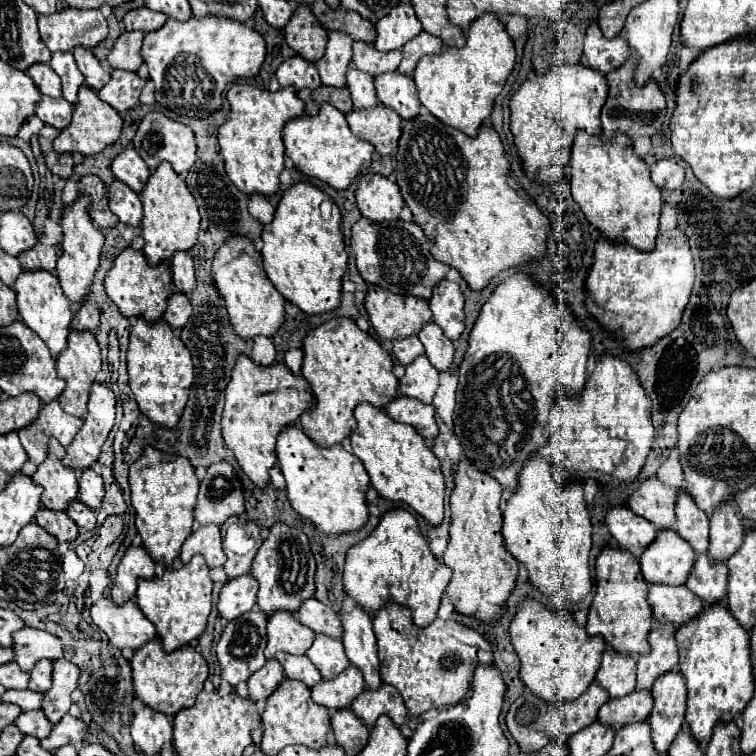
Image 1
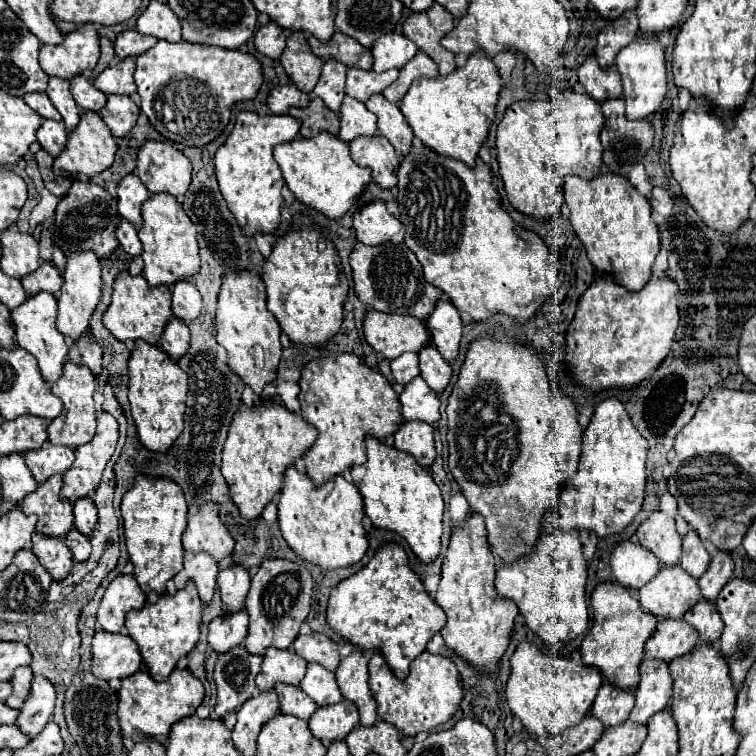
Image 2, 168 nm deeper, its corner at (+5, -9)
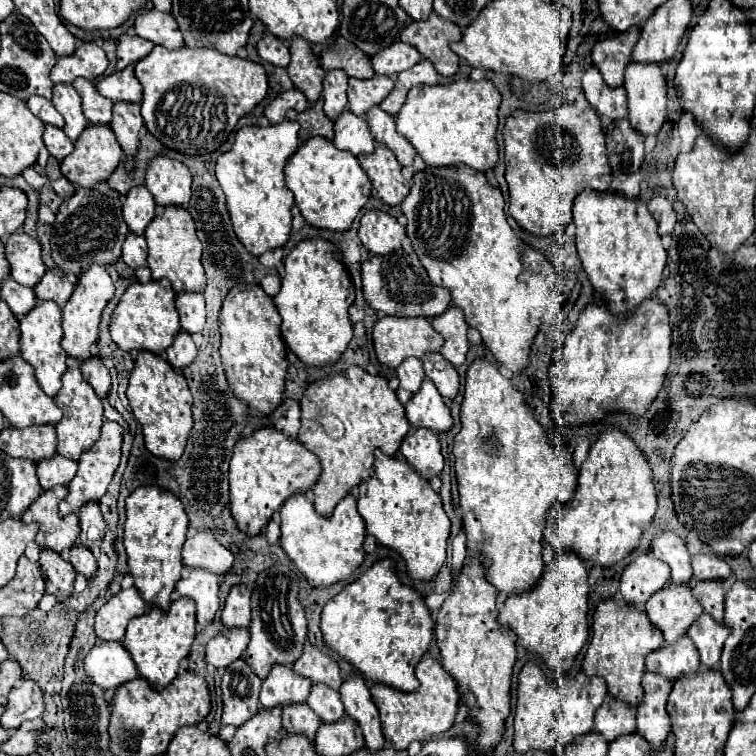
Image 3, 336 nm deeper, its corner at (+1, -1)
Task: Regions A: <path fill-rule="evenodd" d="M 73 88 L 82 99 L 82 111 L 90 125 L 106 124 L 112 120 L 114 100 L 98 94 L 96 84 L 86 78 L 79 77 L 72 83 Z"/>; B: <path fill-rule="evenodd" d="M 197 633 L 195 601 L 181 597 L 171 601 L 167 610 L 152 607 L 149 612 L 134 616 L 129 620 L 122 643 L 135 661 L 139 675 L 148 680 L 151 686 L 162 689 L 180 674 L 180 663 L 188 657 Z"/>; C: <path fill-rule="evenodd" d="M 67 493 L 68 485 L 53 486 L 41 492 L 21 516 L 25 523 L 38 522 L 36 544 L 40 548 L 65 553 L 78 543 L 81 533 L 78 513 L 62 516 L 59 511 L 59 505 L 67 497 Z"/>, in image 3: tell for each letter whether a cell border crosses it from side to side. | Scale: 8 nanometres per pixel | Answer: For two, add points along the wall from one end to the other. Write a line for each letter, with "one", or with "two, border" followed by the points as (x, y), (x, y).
A: one
B: one
C: one

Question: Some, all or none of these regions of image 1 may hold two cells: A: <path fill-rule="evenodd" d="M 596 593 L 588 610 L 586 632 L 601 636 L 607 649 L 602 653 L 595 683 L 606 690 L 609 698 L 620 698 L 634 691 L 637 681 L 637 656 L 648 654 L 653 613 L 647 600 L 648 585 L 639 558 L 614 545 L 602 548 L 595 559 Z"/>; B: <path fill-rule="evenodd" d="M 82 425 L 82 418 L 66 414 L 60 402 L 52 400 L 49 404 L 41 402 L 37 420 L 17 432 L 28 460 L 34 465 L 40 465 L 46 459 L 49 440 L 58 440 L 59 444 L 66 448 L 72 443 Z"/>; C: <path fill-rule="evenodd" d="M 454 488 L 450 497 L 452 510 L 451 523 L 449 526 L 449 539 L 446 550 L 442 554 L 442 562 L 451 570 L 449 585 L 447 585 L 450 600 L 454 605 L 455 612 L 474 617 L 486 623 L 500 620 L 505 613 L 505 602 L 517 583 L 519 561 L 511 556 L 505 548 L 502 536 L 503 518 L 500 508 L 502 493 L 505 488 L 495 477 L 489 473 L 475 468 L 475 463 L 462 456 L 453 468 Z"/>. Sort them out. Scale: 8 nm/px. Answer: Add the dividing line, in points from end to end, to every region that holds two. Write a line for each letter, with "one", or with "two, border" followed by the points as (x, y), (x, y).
A: two, border (608, 647), (622, 652), (636, 656)
B: one
C: one

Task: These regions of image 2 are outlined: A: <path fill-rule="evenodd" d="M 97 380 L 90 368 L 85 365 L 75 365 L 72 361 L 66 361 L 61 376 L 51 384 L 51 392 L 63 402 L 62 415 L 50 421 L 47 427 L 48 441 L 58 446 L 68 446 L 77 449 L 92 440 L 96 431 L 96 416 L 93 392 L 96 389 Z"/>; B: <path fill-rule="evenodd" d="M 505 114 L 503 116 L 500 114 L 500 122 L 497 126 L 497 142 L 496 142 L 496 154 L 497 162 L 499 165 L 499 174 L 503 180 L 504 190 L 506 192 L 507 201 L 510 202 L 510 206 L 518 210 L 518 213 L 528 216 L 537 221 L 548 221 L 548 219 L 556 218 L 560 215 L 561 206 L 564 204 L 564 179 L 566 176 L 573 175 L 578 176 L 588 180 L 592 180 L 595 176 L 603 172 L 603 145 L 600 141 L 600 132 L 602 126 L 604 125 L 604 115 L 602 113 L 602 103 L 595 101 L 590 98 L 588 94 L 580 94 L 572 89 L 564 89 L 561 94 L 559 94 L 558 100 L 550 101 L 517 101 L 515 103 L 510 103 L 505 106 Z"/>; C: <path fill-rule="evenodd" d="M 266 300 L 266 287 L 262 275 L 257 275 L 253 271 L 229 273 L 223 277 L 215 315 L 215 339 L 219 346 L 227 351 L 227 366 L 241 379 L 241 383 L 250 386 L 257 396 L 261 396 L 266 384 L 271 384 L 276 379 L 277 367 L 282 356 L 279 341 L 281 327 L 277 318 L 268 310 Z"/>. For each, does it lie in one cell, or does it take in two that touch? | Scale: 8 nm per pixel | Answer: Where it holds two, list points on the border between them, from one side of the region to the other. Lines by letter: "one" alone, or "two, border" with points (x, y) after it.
A: one
B: one
C: one

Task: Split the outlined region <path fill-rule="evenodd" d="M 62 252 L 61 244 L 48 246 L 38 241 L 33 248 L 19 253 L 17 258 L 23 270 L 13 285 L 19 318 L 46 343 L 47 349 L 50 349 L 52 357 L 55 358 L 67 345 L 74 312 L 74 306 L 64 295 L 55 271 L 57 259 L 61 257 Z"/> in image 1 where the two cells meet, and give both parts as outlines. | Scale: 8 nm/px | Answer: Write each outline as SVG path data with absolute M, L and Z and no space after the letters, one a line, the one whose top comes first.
M38 241L37 245L34 245L33 248L19 253L17 258L20 261L23 271L34 272L40 269L55 271L57 259L61 257L62 252L61 244L48 246Z
M40 269L30 272L22 270L13 285L13 291L16 292L16 304L21 321L46 343L52 357L58 357L58 354L62 353L67 345L74 306L64 295L56 271Z

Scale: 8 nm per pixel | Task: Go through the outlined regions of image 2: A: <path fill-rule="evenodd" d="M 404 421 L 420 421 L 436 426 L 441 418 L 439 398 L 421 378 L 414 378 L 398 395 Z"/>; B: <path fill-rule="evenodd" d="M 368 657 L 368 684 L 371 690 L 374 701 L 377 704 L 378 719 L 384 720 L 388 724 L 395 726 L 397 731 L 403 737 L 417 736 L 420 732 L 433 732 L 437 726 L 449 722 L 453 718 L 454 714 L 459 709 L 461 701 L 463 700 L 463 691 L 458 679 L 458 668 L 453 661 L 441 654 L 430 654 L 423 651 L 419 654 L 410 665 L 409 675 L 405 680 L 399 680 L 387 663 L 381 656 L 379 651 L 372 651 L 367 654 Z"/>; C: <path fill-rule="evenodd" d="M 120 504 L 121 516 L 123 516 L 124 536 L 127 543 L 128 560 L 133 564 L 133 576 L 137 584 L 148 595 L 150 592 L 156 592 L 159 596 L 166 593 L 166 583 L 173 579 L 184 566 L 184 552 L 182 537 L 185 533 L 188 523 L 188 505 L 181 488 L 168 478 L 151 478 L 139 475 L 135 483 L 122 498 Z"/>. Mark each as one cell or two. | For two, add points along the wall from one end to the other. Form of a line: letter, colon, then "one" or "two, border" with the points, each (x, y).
A: one
B: one
C: one

